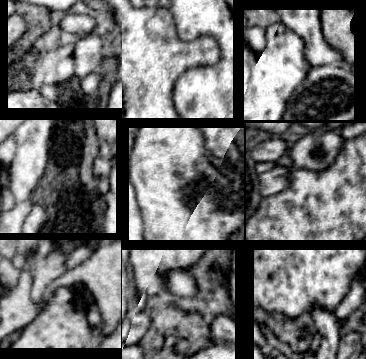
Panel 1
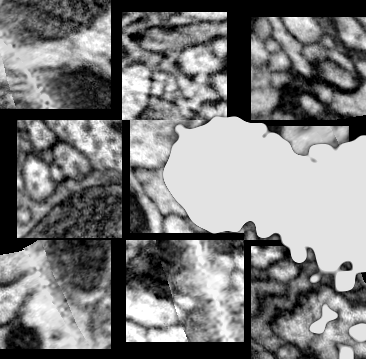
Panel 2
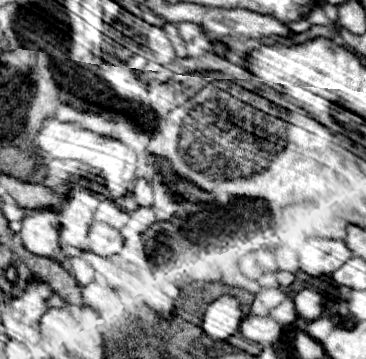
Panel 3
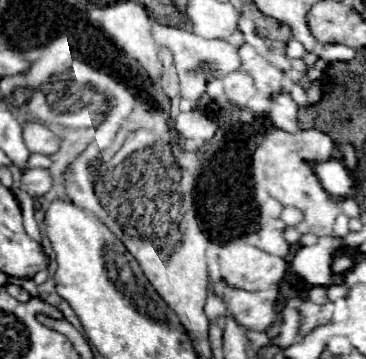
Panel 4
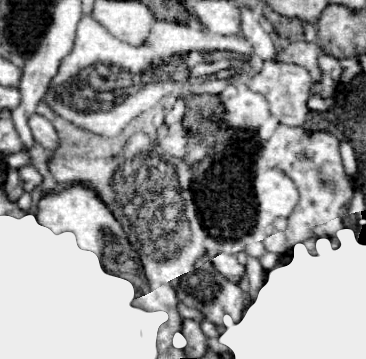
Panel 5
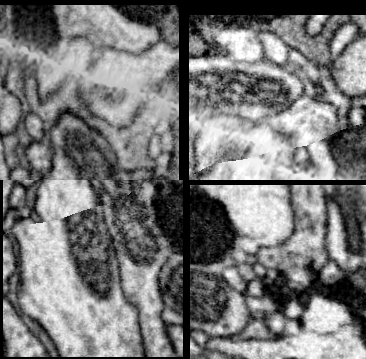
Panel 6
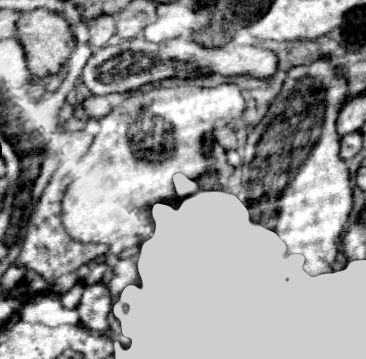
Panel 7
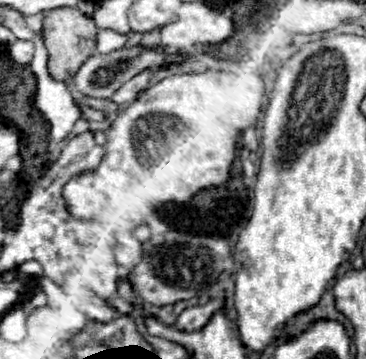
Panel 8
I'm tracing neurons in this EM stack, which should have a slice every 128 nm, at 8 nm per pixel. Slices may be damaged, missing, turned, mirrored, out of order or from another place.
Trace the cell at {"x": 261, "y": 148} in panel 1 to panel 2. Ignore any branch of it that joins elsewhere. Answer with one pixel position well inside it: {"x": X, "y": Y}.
{"x": 37, "y": 178}

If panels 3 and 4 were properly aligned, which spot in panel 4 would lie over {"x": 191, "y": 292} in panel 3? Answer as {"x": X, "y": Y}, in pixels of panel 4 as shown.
{"x": 318, "y": 140}

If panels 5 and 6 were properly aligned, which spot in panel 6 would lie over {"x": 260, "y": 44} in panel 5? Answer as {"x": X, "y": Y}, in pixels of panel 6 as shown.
{"x": 291, "y": 74}

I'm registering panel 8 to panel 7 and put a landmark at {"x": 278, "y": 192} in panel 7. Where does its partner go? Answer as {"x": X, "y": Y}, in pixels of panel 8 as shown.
{"x": 293, "y": 183}

